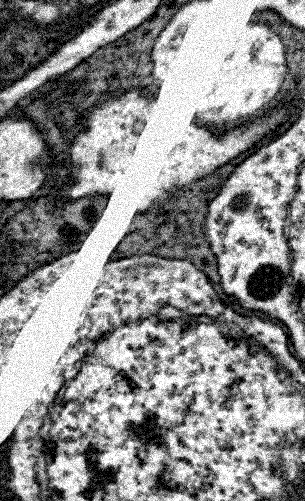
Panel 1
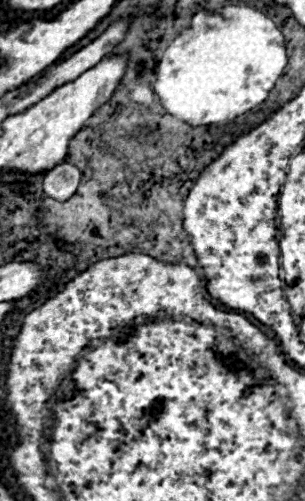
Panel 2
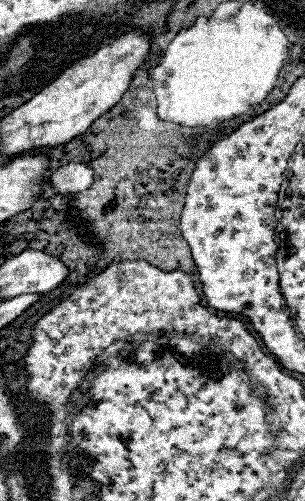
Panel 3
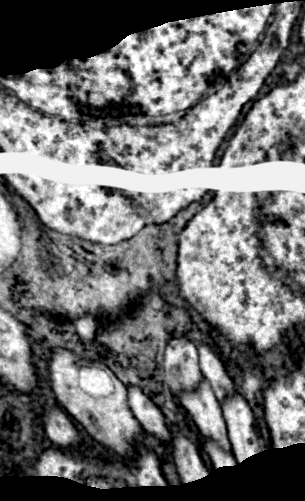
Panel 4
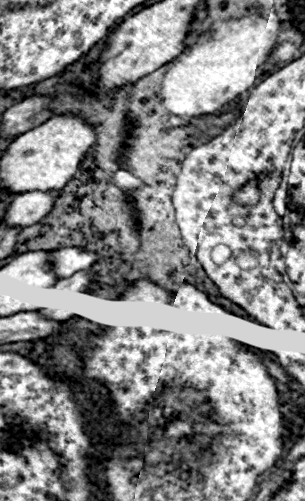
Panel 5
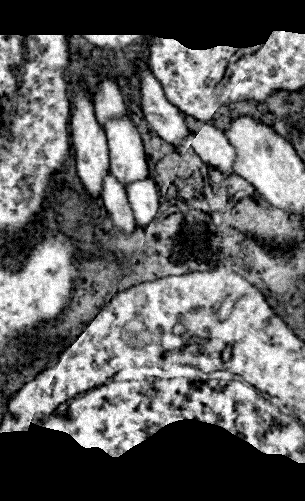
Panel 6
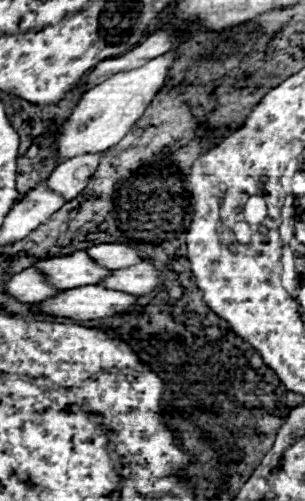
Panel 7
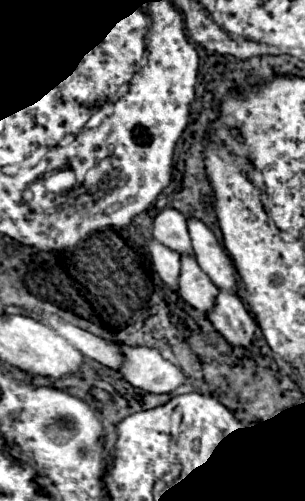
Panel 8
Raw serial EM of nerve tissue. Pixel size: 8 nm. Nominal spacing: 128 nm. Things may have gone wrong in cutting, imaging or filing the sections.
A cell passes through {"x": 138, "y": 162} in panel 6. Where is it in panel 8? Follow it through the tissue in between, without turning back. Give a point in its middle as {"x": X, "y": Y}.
{"x": 195, "y": 288}

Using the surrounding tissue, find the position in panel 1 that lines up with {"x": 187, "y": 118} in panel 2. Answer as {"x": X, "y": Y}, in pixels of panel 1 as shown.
{"x": 202, "y": 129}

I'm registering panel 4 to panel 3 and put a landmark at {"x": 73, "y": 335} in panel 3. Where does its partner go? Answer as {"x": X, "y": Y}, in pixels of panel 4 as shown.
{"x": 244, "y": 331}

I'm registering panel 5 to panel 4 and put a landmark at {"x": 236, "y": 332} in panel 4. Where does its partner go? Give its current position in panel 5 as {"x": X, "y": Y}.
{"x": 70, "y": 343}

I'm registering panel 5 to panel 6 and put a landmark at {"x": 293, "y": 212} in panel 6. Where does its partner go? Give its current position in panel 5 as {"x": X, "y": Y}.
{"x": 120, "y": 114}

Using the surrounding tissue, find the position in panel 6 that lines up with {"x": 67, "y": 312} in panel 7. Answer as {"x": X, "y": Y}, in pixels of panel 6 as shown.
{"x": 87, "y": 172}

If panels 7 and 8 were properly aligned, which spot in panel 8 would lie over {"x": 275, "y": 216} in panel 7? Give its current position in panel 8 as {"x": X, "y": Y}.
{"x": 61, "y": 162}

